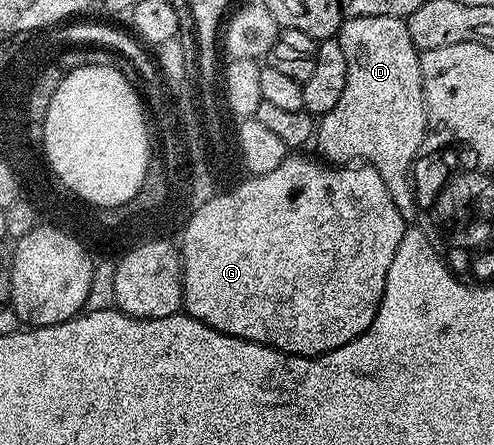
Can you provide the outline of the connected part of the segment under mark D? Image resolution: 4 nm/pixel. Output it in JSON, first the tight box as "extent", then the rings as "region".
{"extent":[314,16,428,222],"region":[[[350,16],[341,23],[338,39],[342,54],[346,54],[346,90],[338,98],[338,106],[319,117],[314,133],[314,145],[325,161],[336,166],[349,162],[363,162],[373,168],[386,182],[396,208],[406,222],[416,219],[416,198],[412,187],[412,163],[420,154],[420,147],[428,131],[428,112],[424,109],[420,53],[410,42],[407,23],[398,16]]]}

